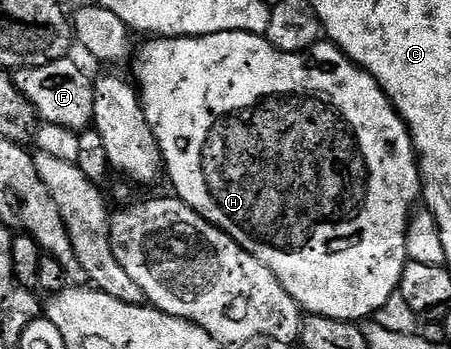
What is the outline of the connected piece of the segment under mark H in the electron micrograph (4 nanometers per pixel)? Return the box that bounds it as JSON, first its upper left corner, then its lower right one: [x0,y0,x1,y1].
[137,32,421,322]

